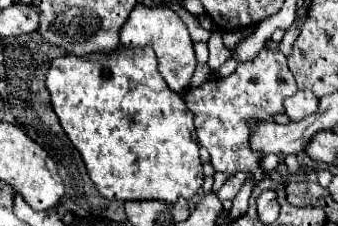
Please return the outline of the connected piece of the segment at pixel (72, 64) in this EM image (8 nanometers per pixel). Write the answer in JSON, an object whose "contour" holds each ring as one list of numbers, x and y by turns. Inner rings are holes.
{"contour":[[119,47,113,53,93,53,91,57,57,57,47,71,47,89,61,127,81,153,91,181,105,199,159,199,175,203,179,197,191,199,201,189,205,175,193,115,183,97,171,91,157,71,157,57,151,47]]}

